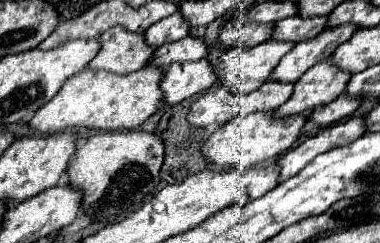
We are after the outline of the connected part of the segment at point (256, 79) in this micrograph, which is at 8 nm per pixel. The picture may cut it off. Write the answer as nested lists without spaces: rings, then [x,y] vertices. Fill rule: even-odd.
[[[268,40],[254,48],[230,48],[222,56],[226,70],[220,80],[234,94],[252,92],[270,78],[290,48],[294,48],[294,42],[284,40]]]

